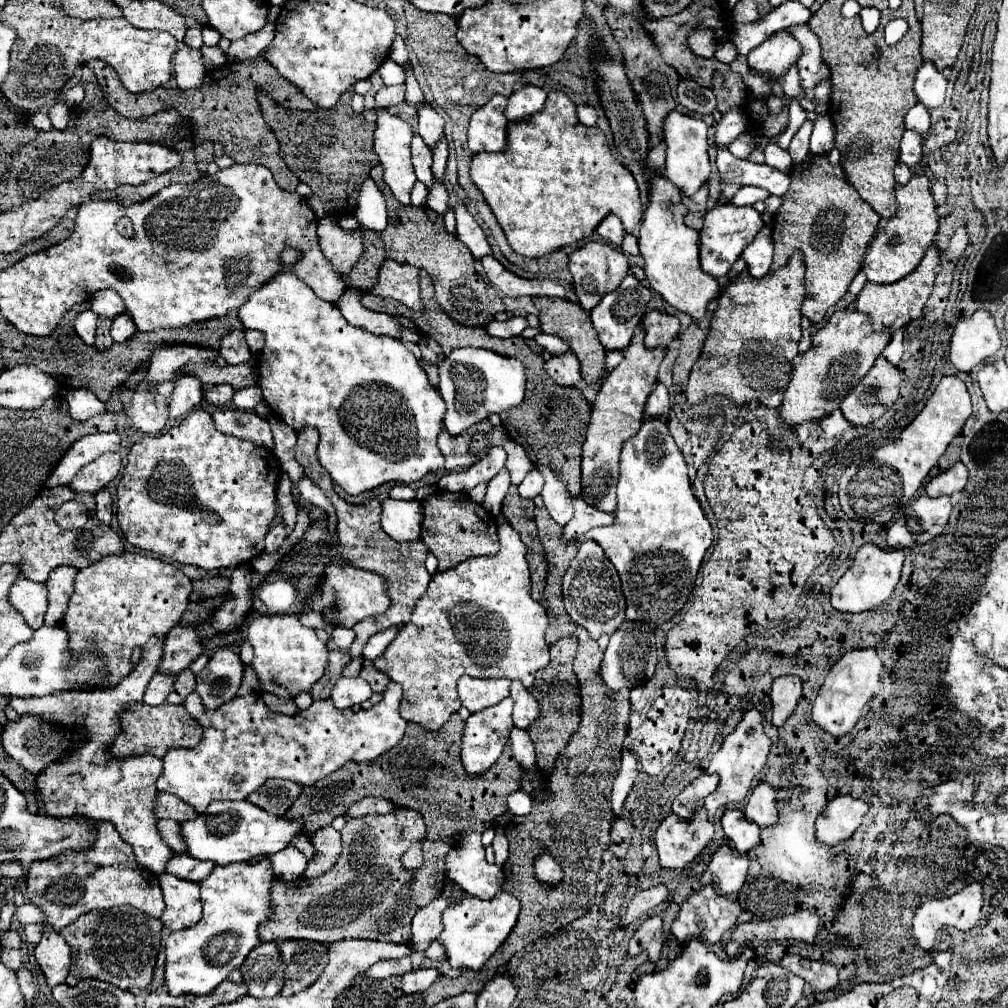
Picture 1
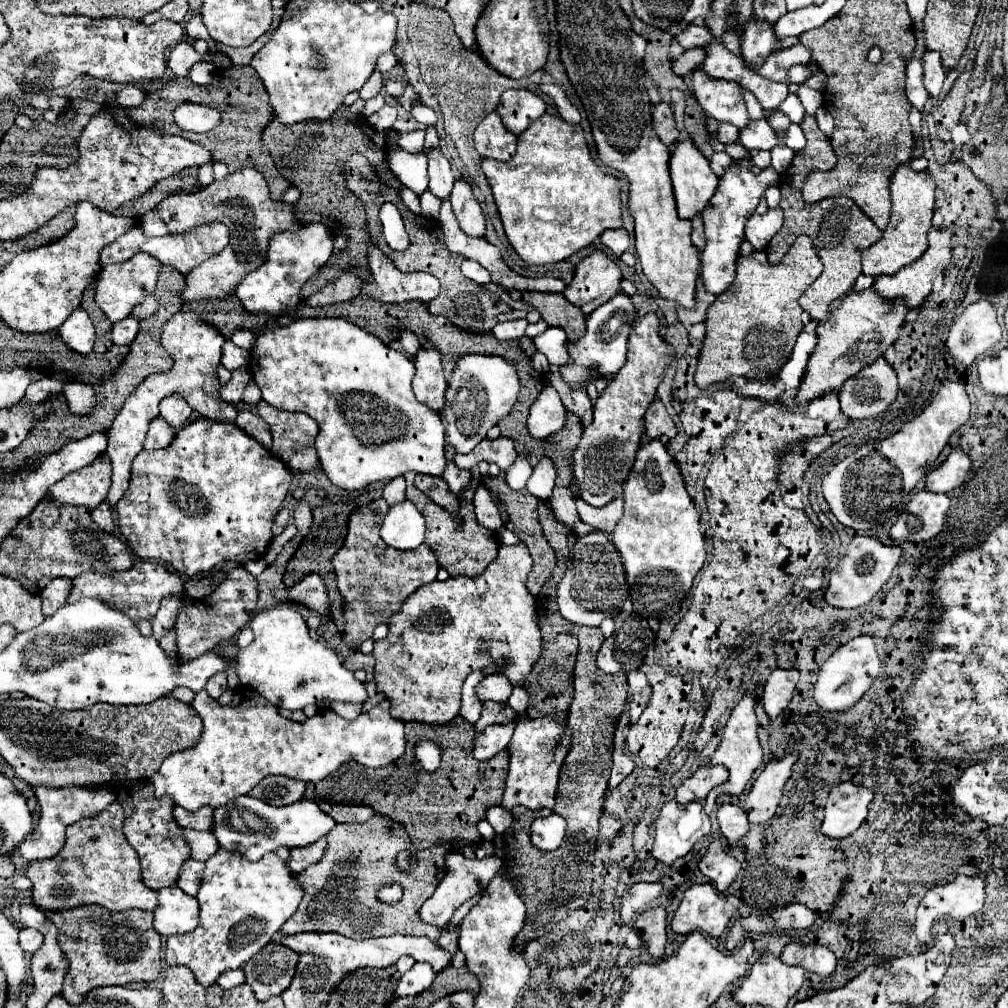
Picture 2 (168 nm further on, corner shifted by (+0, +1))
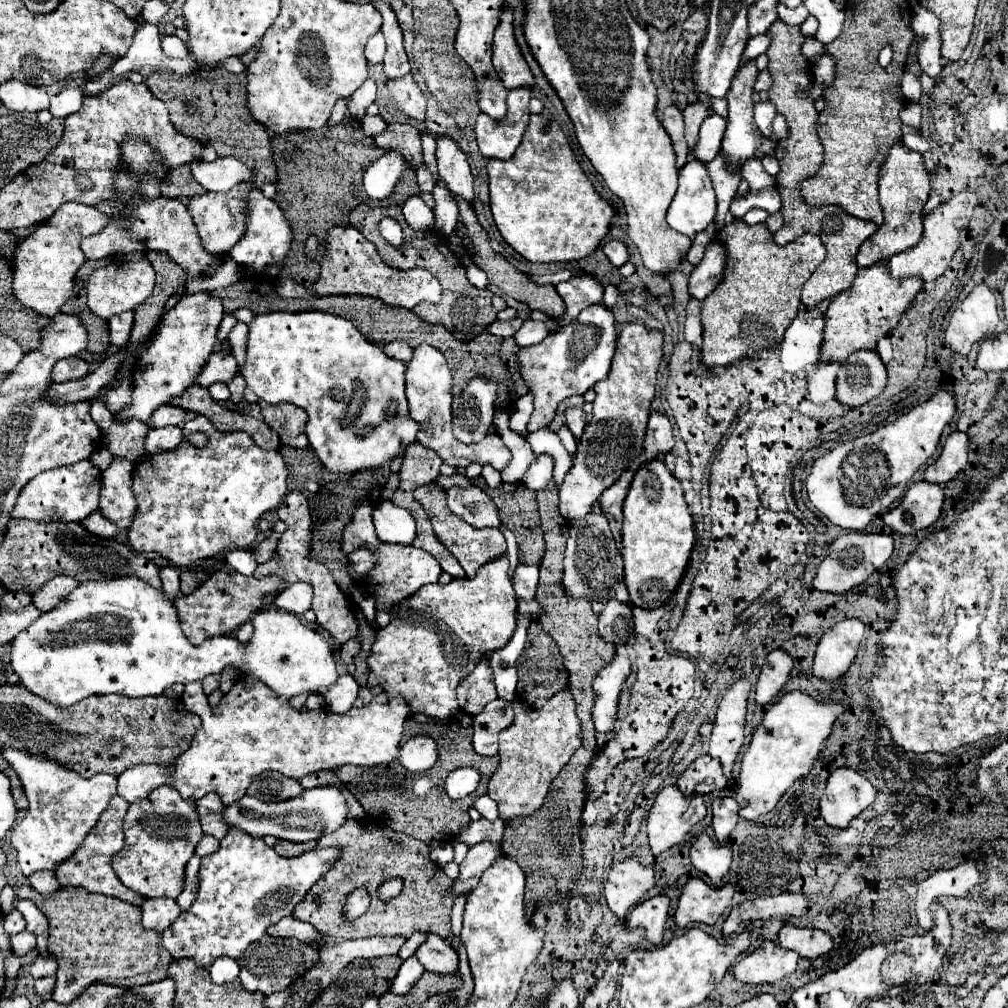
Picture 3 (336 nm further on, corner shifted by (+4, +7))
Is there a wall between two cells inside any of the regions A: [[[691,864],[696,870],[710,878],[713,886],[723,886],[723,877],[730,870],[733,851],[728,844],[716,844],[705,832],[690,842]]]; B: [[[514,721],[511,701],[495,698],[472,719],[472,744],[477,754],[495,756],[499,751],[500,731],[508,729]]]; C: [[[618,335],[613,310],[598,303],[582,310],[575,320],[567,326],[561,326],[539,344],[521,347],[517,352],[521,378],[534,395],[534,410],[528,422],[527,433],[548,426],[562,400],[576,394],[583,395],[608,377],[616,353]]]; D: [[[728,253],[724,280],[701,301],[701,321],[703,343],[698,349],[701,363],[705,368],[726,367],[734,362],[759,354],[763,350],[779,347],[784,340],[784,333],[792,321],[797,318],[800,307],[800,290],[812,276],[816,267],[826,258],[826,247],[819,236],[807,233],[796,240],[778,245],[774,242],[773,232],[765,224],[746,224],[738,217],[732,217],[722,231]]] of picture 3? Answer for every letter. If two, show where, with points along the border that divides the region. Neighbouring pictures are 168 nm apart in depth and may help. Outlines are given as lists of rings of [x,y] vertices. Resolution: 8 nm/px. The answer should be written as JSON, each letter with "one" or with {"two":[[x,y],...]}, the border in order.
{"A":"one","B":"one","C":"one","D":"one"}

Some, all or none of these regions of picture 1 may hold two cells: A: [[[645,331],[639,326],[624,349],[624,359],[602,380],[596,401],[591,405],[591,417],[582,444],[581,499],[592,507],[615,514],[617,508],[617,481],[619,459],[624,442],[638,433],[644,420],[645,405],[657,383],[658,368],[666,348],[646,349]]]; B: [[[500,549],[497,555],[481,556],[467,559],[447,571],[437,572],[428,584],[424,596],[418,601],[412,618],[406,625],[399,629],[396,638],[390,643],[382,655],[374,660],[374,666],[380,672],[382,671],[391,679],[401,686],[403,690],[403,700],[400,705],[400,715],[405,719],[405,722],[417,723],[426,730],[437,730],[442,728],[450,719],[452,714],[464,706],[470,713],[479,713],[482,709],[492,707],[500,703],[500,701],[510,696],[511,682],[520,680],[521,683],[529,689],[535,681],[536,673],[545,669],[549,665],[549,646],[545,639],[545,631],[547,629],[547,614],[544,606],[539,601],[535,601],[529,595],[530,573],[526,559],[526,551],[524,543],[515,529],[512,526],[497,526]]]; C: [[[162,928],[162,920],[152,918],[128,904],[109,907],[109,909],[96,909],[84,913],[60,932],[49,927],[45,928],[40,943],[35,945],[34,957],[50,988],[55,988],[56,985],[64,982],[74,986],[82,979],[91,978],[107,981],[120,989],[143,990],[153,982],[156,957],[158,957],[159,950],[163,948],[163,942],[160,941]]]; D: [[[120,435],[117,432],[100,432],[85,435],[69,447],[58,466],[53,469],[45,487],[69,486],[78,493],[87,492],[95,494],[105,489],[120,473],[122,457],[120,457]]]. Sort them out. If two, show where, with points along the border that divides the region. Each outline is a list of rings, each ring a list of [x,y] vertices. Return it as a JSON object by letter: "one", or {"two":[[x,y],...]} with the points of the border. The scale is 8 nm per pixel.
{"A":"one","B":{"two":[[510,682],[503,677],[482,678],[464,674],[456,682],[457,695],[463,705]]},"C":{"two":[[60,932],[59,934],[65,940],[70,951],[70,963],[65,982]]},"D":{"two":[[117,452],[106,451],[88,462],[71,479],[68,483],[69,485]]}}

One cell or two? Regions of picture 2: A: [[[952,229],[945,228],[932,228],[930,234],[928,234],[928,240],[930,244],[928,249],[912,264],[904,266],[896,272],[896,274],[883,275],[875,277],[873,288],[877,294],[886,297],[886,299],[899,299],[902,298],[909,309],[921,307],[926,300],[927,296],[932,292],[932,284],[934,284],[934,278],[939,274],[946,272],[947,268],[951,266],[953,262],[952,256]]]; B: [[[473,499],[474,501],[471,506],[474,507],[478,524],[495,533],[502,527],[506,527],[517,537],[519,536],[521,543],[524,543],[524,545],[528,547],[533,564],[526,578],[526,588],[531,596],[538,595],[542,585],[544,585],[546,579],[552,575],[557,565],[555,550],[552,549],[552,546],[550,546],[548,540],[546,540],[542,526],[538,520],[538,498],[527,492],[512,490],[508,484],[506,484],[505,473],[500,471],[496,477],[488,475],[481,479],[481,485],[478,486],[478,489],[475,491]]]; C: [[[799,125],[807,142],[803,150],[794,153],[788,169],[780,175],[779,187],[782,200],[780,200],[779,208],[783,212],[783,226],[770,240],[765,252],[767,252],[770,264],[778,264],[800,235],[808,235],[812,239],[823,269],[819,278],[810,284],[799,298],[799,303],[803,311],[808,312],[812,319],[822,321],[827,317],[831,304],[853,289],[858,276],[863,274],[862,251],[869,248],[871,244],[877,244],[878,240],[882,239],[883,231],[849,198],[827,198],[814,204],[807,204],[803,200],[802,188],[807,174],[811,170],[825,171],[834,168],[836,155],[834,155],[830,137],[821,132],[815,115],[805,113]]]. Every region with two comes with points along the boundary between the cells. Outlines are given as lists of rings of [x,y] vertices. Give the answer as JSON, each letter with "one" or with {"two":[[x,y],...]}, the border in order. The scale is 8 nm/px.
{"A":"one","B":{"two":[[481,485],[489,493],[504,526]]},"C":"one"}

